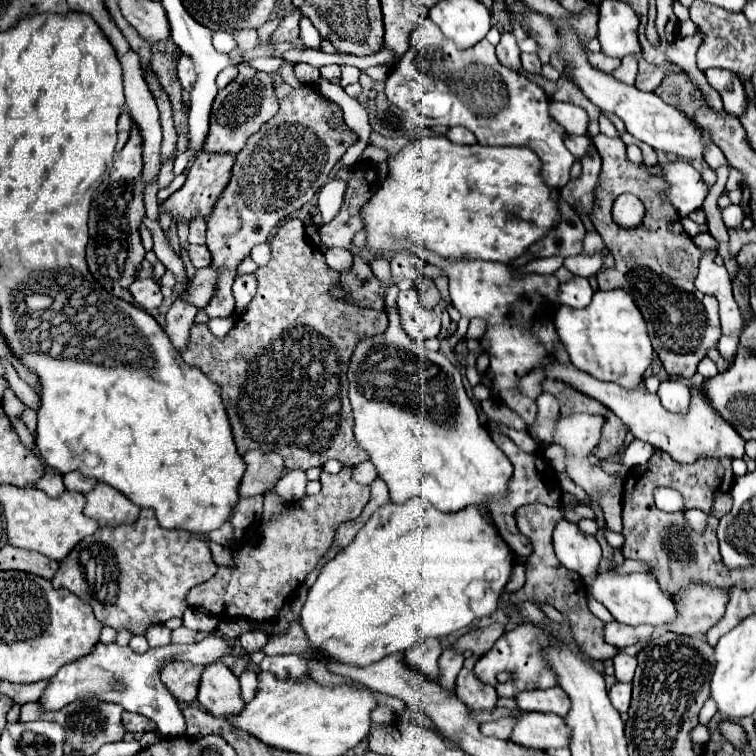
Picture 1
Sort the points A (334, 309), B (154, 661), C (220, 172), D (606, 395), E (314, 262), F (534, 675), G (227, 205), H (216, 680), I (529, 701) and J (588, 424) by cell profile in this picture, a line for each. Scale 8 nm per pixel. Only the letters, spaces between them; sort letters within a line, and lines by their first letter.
A E
B
C
D
F
G
H
I
J

